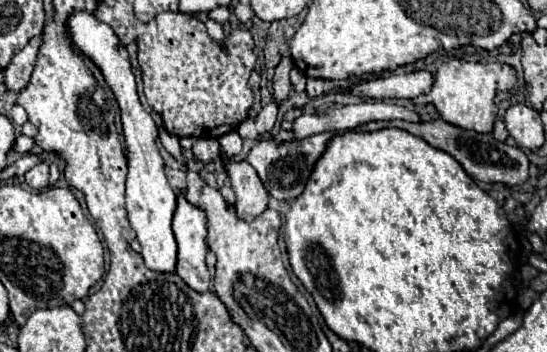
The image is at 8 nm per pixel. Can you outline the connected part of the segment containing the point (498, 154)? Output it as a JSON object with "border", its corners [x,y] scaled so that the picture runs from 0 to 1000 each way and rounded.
{"border":[[[720,341],[720,347],[673,347],[665,358],[654,358],[654,369],[695,369],[706,358],[720,358],[720,364],[735,364],[757,386],[775,392],[786,415],[819,432],[823,443],[830,443],[845,477],[867,506],[867,511],[881,511],[881,517],[918,517],[918,523],[954,523],[965,506],[965,449],[951,420],[929,415],[925,403],[910,403],[899,381],[874,381],[863,369],[845,369],[834,364],[812,341],[793,341],[793,347],[768,347],[768,352],[753,352],[753,347],[735,347],[735,341]]]}

